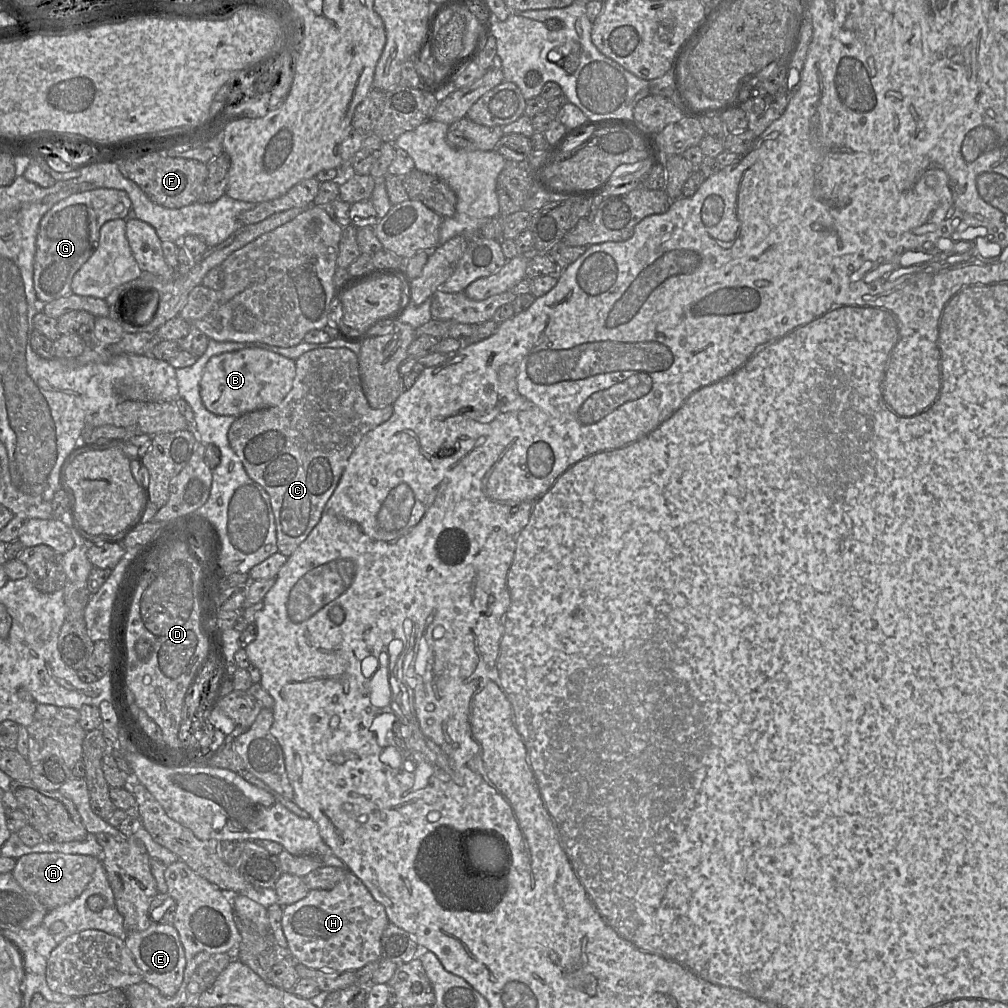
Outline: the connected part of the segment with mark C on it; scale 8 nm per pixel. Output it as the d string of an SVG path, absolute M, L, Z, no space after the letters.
M319 348L310 350L295 360L295 364L296 375L293 381L292 389L281 401L281 403L273 407L255 410L238 416L228 431L228 440L230 446L240 458L248 476L262 486L270 497L271 507L275 517L278 552L285 555L286 557L291 556L295 552L298 546L308 537L310 532L319 523L325 505L335 491L342 473L347 465L349 457L351 456L355 447L361 441L362 437L369 431L376 428L378 425L387 421L393 414L393 405L388 405L383 408L372 408L369 405L369 402L362 390L358 356L350 349Z

